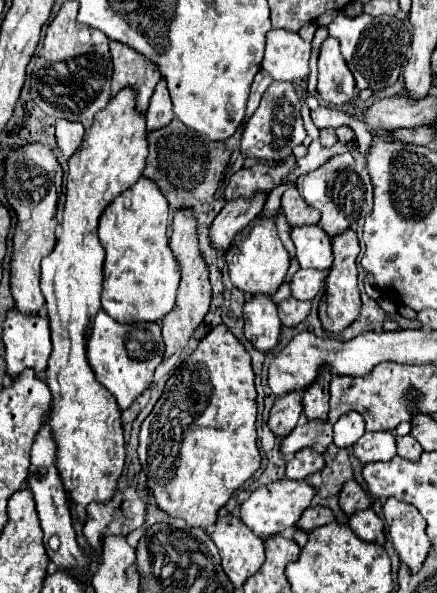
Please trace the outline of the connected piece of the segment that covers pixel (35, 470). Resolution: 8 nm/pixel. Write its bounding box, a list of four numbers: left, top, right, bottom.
[27,88,149,568]

